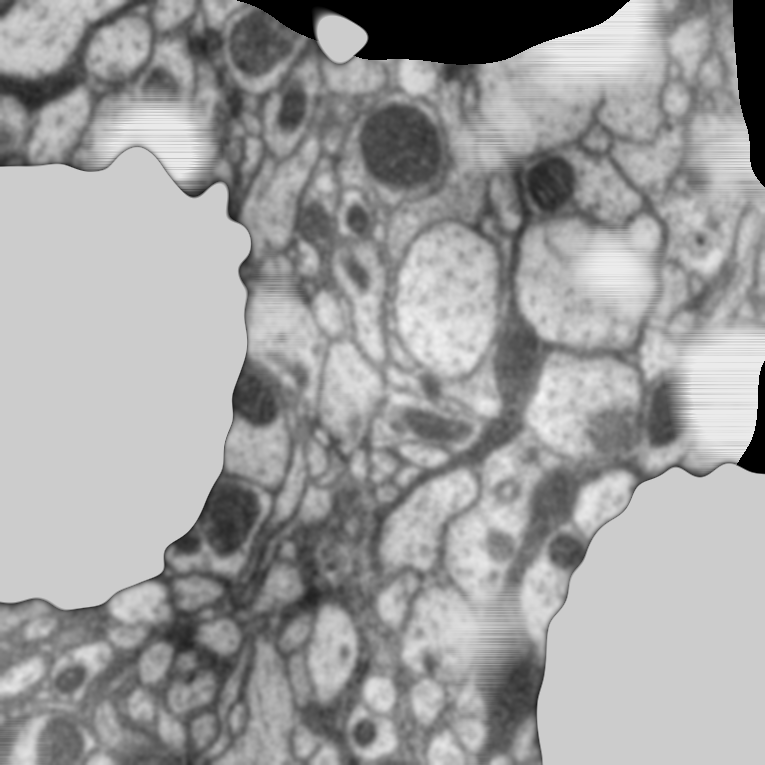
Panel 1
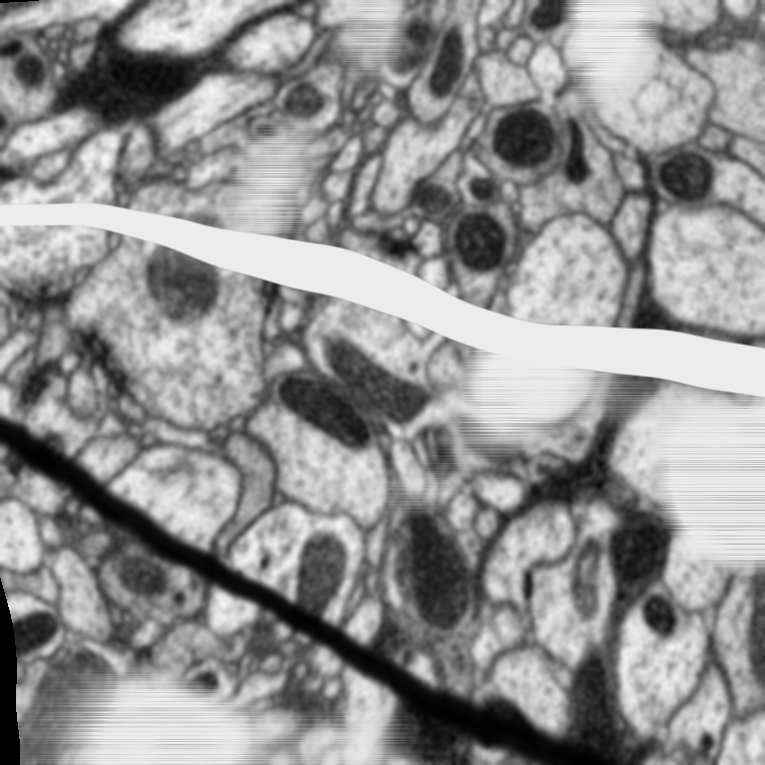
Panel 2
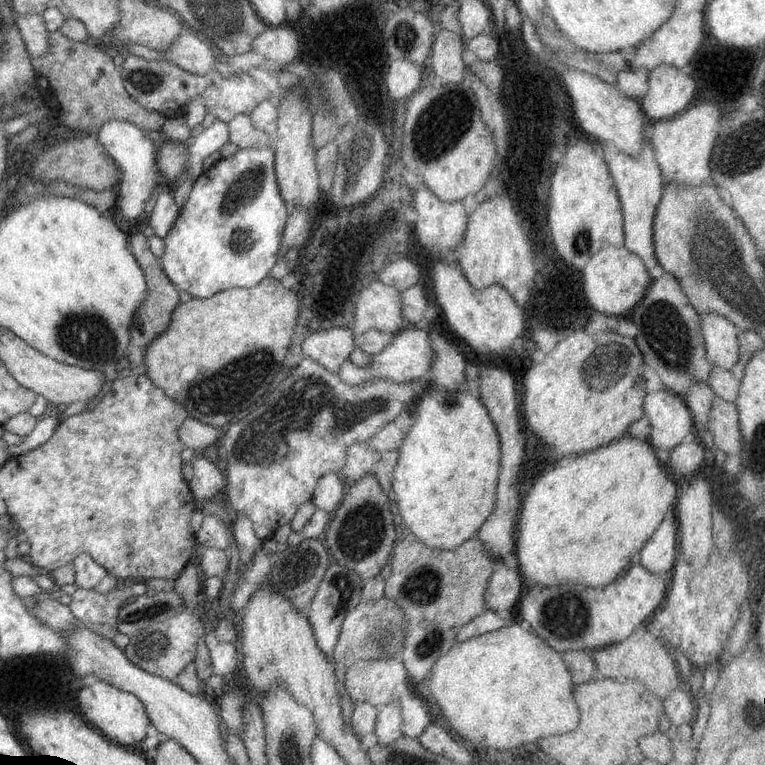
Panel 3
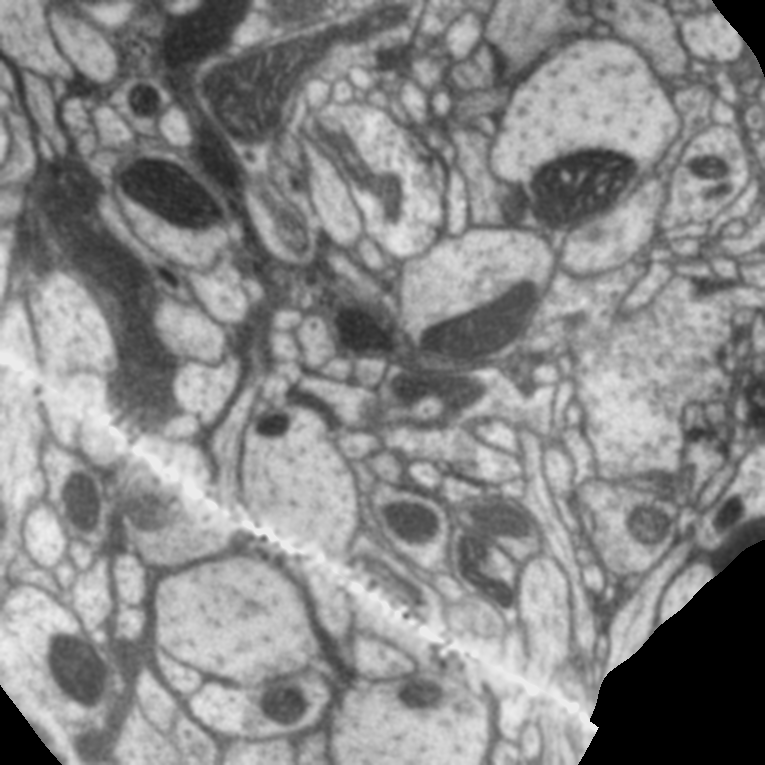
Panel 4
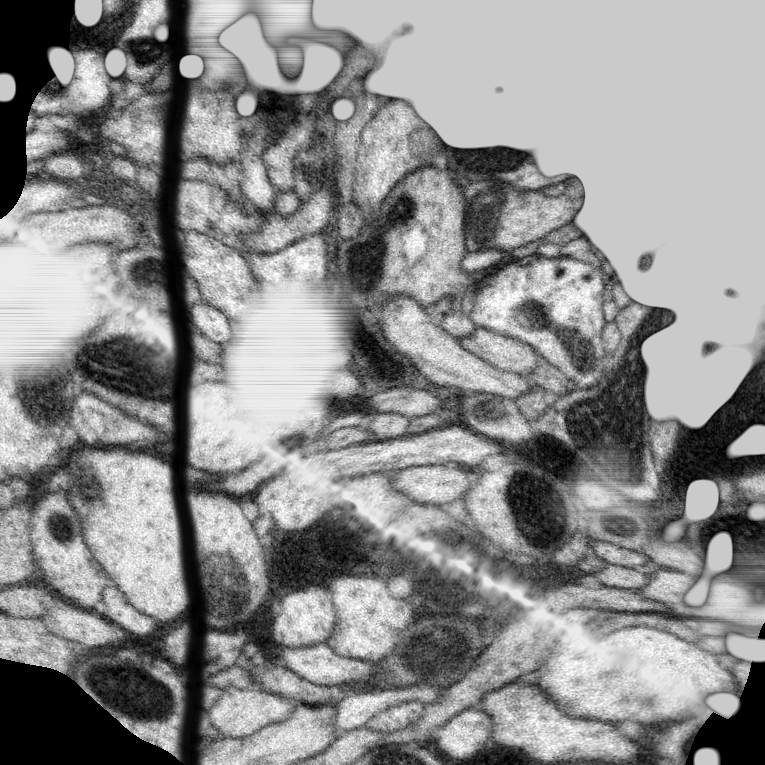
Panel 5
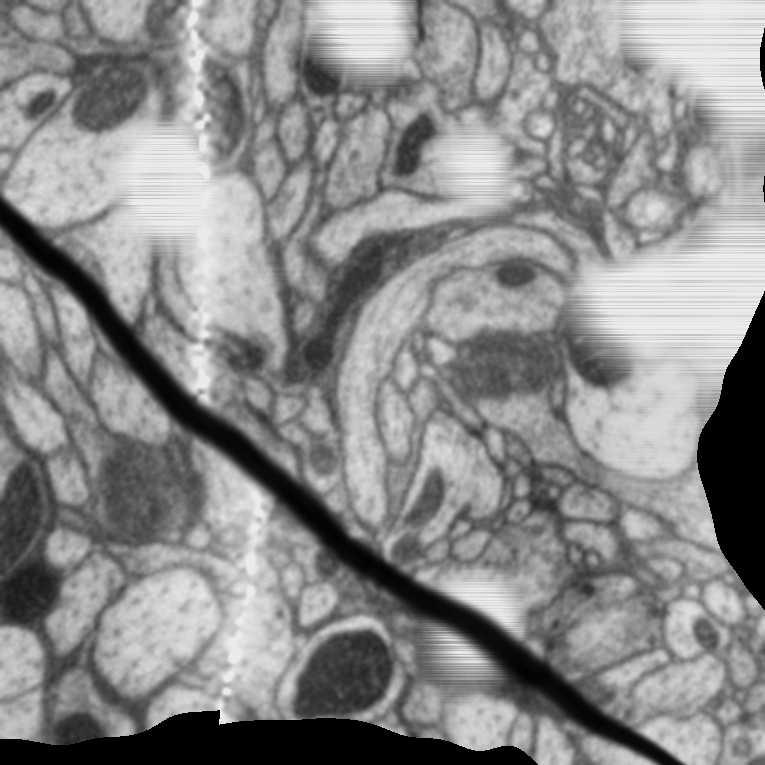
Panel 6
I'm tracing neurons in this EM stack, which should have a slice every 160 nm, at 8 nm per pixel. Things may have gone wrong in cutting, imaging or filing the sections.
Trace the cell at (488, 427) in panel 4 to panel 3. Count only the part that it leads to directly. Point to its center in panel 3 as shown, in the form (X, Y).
(249, 545)

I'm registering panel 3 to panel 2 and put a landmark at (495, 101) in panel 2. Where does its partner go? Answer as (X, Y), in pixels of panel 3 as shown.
(351, 672)

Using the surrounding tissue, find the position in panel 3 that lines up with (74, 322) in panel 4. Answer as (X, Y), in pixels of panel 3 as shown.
(576, 220)

